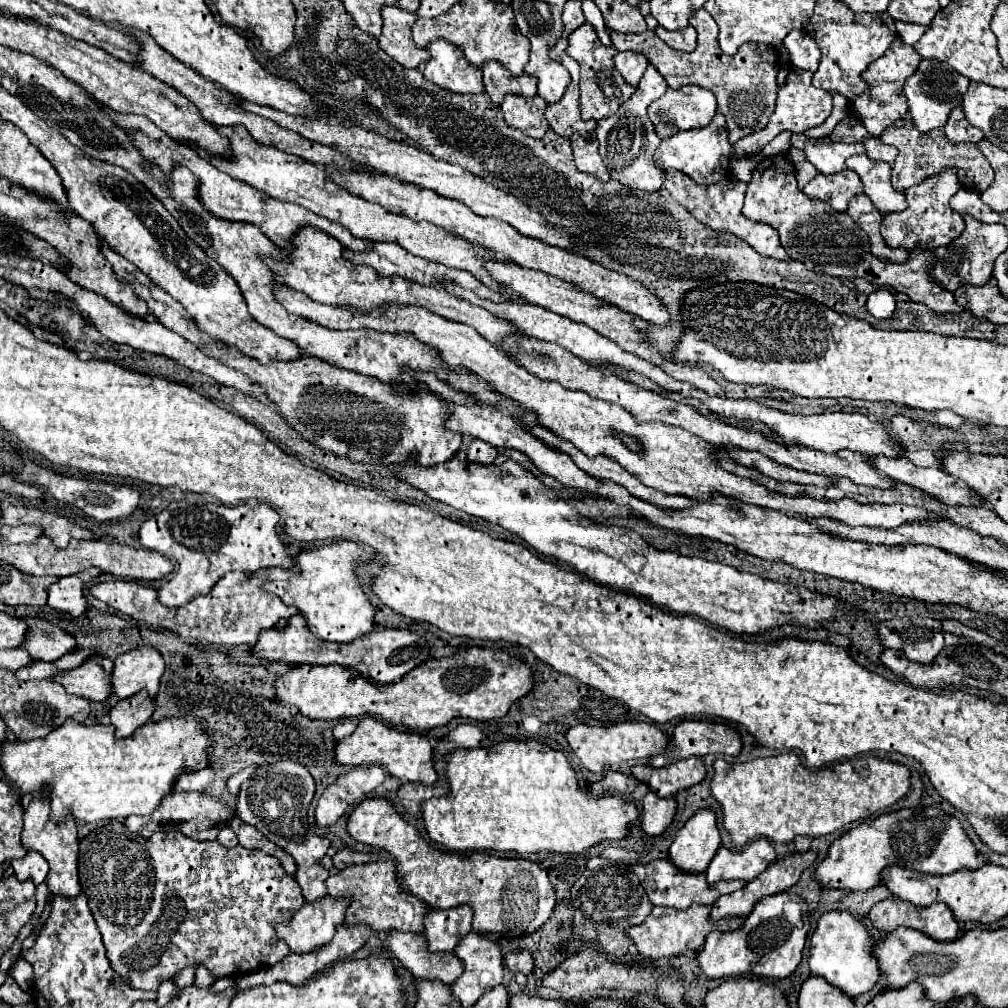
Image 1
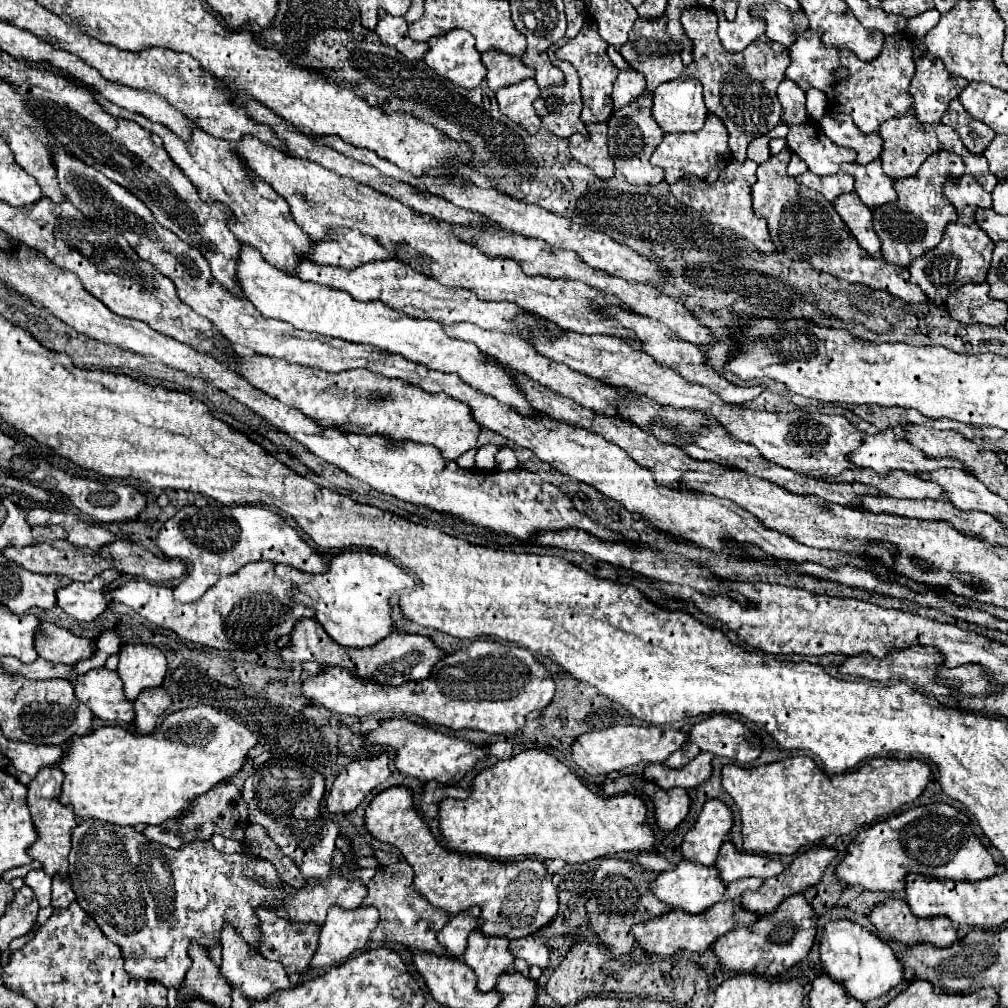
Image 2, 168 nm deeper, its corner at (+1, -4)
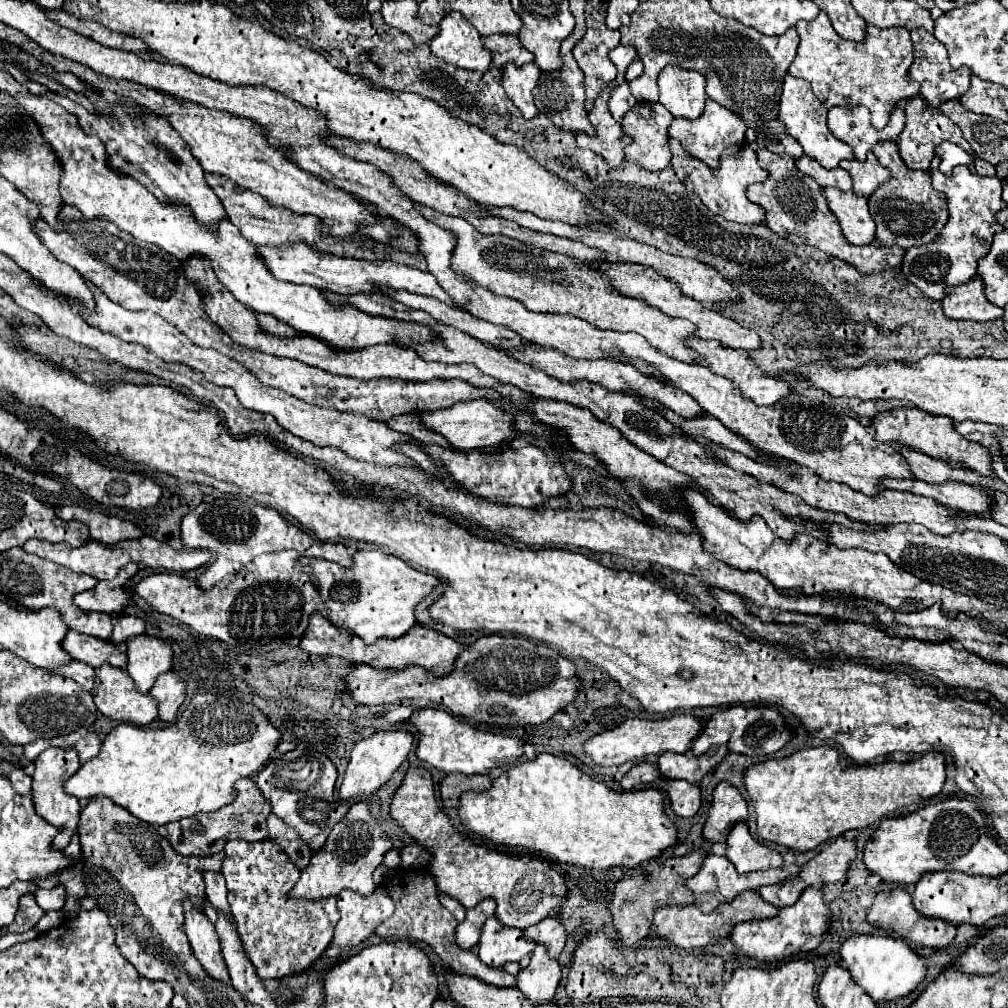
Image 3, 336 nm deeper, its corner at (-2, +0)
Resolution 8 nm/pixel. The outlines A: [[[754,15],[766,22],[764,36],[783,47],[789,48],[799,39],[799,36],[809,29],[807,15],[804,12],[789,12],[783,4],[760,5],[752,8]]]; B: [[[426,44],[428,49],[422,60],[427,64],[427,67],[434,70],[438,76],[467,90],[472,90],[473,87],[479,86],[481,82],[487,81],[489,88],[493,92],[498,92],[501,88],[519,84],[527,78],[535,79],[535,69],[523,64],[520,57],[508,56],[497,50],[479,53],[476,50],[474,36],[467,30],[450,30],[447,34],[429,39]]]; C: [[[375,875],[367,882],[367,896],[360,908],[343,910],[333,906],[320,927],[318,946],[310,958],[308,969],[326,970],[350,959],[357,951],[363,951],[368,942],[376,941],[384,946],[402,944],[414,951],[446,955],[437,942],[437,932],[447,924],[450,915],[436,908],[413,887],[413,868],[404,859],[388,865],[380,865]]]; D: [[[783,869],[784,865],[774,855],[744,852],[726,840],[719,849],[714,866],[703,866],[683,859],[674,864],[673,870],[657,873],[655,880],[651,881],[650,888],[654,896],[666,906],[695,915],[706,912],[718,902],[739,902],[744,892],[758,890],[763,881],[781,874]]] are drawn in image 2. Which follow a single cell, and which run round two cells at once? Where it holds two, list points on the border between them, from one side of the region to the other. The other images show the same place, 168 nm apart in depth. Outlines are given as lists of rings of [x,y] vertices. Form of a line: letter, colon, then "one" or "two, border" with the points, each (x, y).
A: one
B: two, border (480, 53), (483, 67), (486, 80)
C: two, border (360, 907), (372, 906), (378, 912), (379, 918), (370, 932), (370, 939)
D: two, border (714, 864), (718, 875), (726, 882), (750, 876), (763, 880)

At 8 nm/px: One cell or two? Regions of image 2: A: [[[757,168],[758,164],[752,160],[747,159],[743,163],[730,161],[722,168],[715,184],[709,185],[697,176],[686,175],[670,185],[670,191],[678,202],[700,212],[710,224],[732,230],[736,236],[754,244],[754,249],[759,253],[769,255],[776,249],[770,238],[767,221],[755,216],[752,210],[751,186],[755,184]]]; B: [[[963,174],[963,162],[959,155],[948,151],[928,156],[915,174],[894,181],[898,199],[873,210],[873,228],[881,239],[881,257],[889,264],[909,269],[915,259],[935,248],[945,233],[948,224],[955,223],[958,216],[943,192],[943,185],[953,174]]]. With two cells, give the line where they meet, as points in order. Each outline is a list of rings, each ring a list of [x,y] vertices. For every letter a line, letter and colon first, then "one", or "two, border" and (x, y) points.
A: one
B: one

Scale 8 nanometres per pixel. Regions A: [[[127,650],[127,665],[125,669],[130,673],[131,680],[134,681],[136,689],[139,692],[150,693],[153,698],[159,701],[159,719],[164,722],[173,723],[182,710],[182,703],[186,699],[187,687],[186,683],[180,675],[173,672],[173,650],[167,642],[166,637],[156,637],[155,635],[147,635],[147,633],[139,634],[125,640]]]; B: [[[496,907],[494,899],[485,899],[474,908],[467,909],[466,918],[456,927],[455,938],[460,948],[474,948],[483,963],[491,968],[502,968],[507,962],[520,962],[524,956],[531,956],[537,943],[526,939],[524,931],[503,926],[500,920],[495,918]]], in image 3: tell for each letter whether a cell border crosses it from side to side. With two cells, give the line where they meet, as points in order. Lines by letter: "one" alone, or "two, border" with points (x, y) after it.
A: two, border (171, 669), (162, 673), (154, 681), (148, 690), (149, 692)
B: two, border (494, 917), (490, 917), (482, 925), (477, 944), (474, 948)

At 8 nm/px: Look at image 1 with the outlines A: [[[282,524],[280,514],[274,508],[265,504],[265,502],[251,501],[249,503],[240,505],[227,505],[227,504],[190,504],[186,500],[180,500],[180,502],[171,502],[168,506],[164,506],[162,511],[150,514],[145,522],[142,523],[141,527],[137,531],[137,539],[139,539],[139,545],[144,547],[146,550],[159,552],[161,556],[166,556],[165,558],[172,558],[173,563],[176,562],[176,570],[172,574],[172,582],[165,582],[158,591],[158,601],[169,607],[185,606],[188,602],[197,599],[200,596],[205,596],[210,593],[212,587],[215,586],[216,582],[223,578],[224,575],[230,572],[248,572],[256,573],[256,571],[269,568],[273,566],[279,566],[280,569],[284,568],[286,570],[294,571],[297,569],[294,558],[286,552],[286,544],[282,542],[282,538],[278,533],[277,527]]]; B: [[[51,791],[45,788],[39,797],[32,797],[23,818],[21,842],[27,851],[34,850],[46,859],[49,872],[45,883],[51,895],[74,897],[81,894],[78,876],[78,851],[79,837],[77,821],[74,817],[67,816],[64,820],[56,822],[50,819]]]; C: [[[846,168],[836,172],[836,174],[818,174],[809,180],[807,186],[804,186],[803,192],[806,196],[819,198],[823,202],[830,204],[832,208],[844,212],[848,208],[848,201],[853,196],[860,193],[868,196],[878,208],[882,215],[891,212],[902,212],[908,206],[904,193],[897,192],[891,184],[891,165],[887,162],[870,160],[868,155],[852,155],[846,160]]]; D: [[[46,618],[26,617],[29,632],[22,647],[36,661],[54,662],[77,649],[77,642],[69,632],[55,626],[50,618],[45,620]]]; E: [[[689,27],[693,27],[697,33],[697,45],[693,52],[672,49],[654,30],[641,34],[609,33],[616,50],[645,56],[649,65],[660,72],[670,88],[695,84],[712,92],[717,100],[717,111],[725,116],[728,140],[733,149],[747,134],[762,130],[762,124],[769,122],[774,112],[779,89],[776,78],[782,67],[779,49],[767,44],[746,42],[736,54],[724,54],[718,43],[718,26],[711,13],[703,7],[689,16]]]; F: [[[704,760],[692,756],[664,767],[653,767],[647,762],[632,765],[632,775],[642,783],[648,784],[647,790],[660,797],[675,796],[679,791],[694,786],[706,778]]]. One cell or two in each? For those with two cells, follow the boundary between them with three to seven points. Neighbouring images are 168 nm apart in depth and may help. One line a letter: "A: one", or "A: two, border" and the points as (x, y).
A: one
B: one
C: two, border (846, 168), (851, 169), (859, 178), (863, 192)
D: one
E: one
F: one

